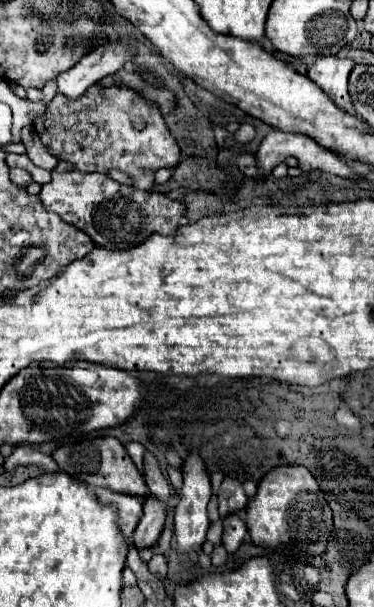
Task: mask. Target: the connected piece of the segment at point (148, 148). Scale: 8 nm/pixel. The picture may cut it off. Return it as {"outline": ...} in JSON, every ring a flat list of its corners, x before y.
{"outline":[[91,86,77,100,55,94,33,126,49,152,59,160,71,162,75,170,103,174,121,170,133,178,133,186,141,190,153,188,155,172,159,168,175,168,181,160,179,144,165,126,161,112,125,86]]}

